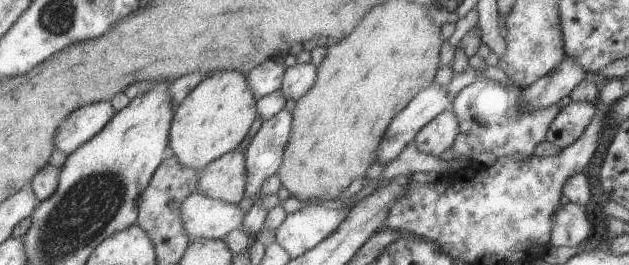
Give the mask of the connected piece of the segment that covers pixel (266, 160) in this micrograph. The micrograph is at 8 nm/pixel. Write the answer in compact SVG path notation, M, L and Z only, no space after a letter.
M285 109L263 120L259 131L253 135L244 153L246 185L244 196L261 197L260 184L282 163L282 154L287 144L292 123L292 114Z

